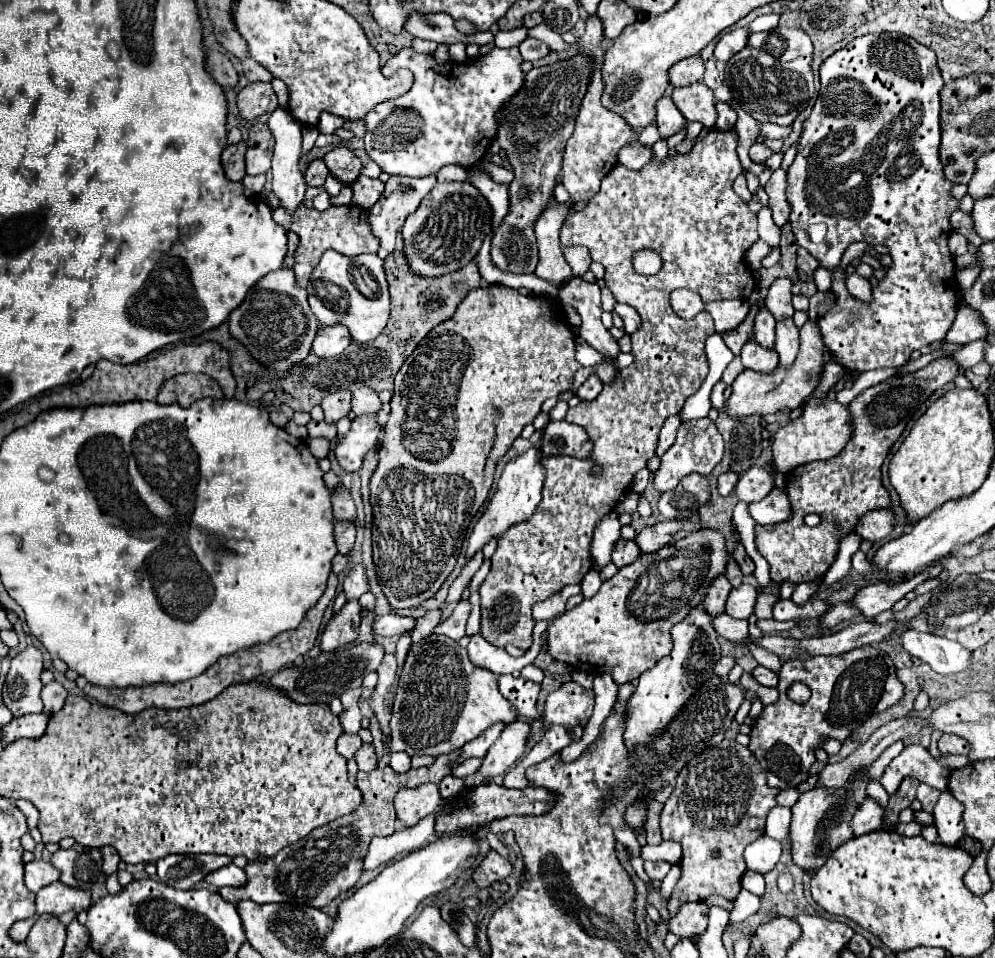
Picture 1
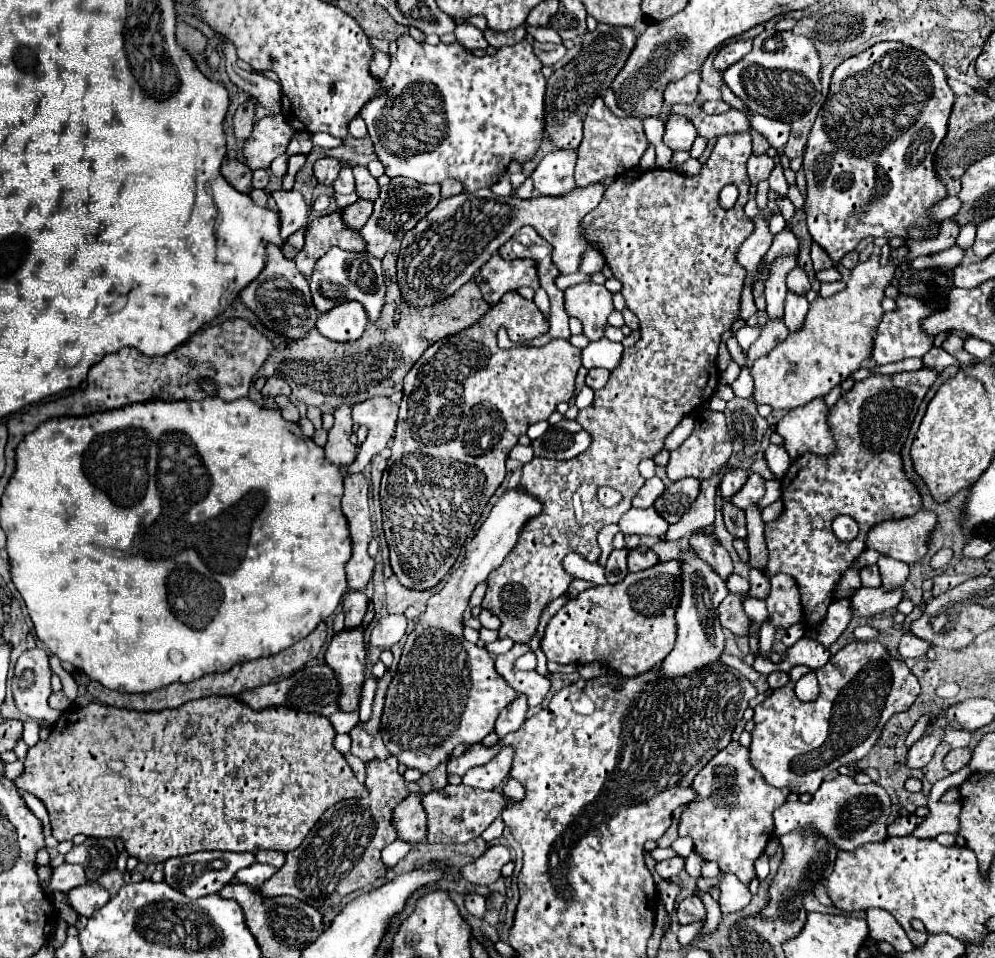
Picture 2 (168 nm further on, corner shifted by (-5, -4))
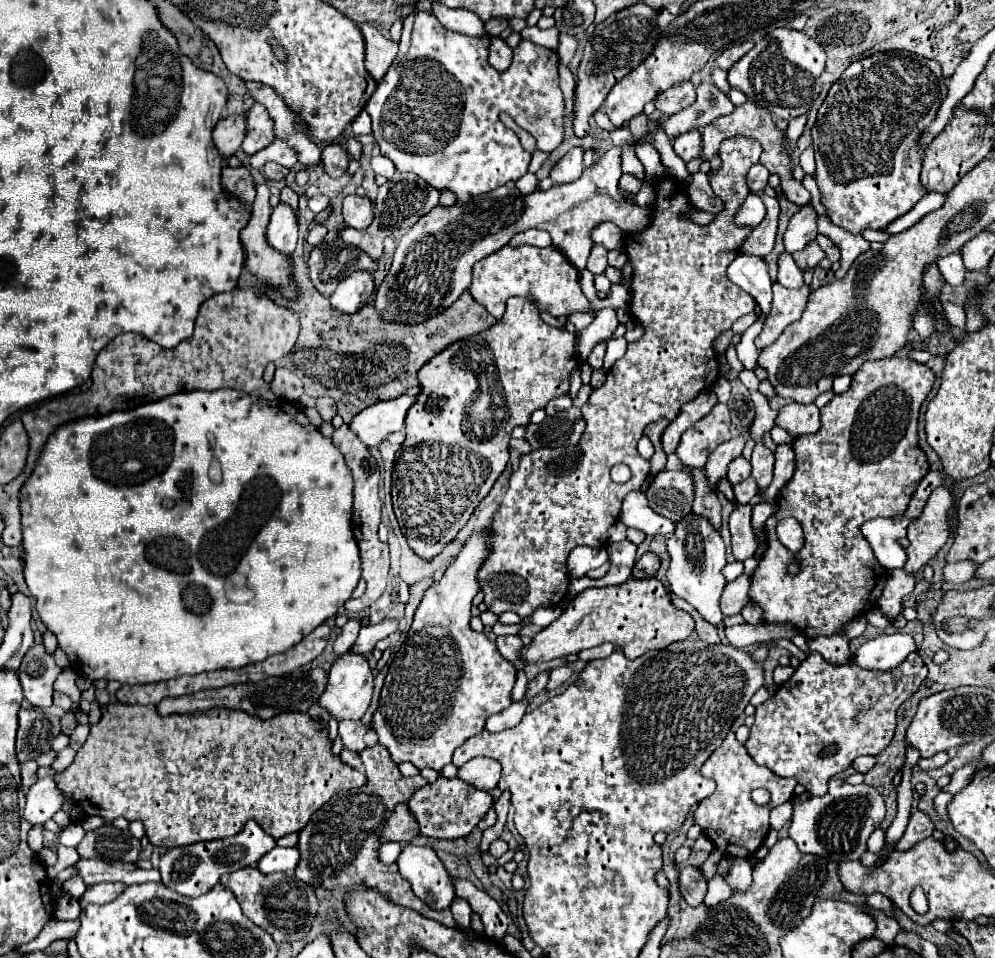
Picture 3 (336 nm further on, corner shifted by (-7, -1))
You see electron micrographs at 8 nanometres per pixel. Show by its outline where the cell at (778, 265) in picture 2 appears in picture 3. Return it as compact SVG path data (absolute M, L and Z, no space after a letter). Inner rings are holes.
M803 205L789 221L789 227L783 235L785 251L797 253L807 247L817 237L817 225L815 225L815 209L811 205Z

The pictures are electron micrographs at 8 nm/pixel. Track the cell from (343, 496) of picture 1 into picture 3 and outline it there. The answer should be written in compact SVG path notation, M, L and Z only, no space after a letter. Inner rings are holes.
M341 425L339 429L335 429L333 433L333 445L343 453L345 457L345 465L351 469L353 473L353 481L355 481L355 491L353 491L353 533L357 535L357 545L359 545L359 551L361 551L361 575L363 579L367 581L367 589L365 593L355 599L355 601L347 601L345 603L345 609L349 613L355 613L355 611L361 611L361 609L367 609L369 605L373 605L385 591L385 585L387 585L387 571L389 571L389 549L385 543L379 541L377 537L377 527L381 523L381 501L379 501L379 495L377 495L377 485L379 485L379 479L381 479L381 473L377 469L377 463L375 459L369 455L367 447L359 441L359 437L349 429L349 425Z

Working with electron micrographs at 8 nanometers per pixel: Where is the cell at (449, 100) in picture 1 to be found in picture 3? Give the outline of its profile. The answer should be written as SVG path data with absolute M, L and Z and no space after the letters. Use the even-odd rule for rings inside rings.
M411 13L403 19L403 35L395 63L377 83L375 93L365 105L365 111L373 121L373 137L381 155L391 159L397 171L415 173L437 189L451 189L457 195L459 205L465 205L475 195L493 191L509 181L517 181L527 173L531 153L521 147L517 133L501 123L499 113L507 113L521 129L531 133L539 151L551 153L563 141L565 103L557 77L557 53L523 39L513 49L513 61L503 73L489 65L487 53L489 37L475 39L453 33L447 31L433 13Z

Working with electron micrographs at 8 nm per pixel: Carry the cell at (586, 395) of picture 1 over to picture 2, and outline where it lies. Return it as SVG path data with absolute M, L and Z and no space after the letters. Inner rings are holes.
M591 368L589 374L587 374L587 386L591 386L593 390L599 390L607 384L607 378L609 378L609 370L605 368Z

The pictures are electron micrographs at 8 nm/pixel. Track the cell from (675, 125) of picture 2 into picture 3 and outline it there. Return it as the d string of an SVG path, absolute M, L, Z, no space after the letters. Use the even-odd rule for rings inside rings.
M691 129L683 135L677 135L673 139L673 149L683 161L691 161L701 153L701 133L697 129Z

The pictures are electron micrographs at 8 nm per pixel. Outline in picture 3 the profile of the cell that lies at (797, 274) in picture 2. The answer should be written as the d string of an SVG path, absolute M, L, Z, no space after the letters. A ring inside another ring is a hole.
M813 241L813 243L809 243L809 245L807 245L807 249L803 249L803 251L795 253L795 255L793 255L793 259L795 259L795 263L797 263L797 267L799 267L801 271L807 271L807 269L817 267L817 265L819 265L819 261L821 261L821 259L825 259L825 253L823 253L823 251L821 251L821 247Z

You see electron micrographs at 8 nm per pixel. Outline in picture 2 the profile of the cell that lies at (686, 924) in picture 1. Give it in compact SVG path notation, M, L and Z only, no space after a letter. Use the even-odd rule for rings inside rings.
M689 896L677 906L679 924L691 924L691 922L703 918L703 916L705 916L705 908L703 908L703 902L697 896Z

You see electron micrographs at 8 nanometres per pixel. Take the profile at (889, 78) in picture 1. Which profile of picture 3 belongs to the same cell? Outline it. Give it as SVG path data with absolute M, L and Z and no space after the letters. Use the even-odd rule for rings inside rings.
M881 51L881 53L873 53L871 57L855 61L851 63L843 75L833 83L833 87L829 89L829 95L825 97L819 113L817 113L817 121L813 125L813 149L815 149L815 163L817 163L817 169L815 169L815 179L817 179L817 185L819 185L819 191L821 191L821 203L825 205L827 209L827 219L853 233L853 235L859 235L861 231L865 229L875 229L875 231L883 231L891 221L899 219L901 215L905 215L907 211L913 209L913 205L927 193L927 189L921 185L919 181L919 175L921 175L921 159L923 159L923 153L925 149L921 147L919 139L925 135L927 127L933 123L935 119L935 113L939 111L939 105L943 103L947 95L947 85L943 83L943 75L941 75L941 69L939 69L939 63L935 59L927 59L927 57L921 57L921 55L915 55L915 53L907 53L907 51Z

